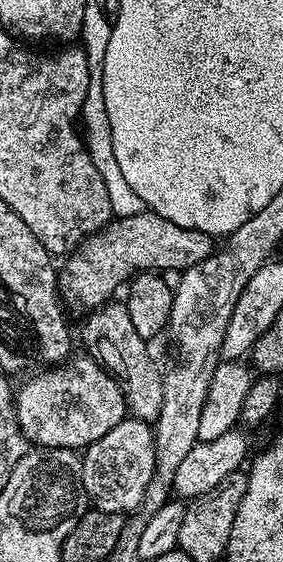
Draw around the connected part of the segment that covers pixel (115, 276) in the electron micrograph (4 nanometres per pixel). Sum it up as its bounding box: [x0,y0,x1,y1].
[57,209,215,313]

